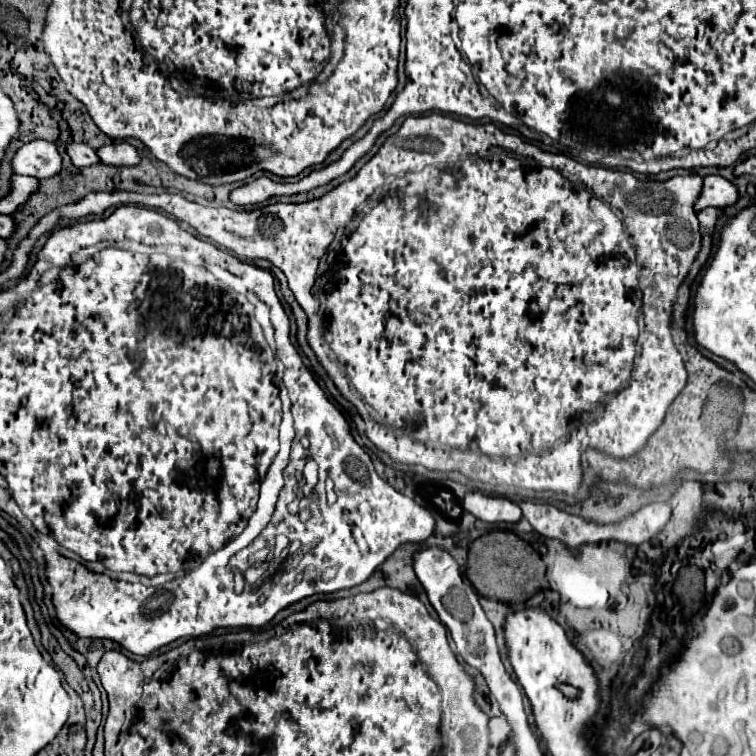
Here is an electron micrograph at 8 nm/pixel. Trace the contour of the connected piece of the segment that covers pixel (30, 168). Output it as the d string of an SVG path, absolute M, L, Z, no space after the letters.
M32 140L16 152L12 168L16 174L34 178L52 178L62 170L62 156L54 142Z

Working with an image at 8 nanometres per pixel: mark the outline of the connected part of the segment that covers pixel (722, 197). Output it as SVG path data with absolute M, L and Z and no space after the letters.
M706 176L702 196L698 198L696 208L698 210L704 210L708 206L726 208L736 202L738 202L738 188L730 180L722 178L722 176Z

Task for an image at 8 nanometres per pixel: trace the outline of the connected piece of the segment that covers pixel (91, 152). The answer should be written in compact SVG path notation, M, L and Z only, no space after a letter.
M70 144L66 150L68 150L68 154L72 158L72 164L76 168L86 168L86 166L92 166L92 164L100 162L96 150L90 148L88 144Z

